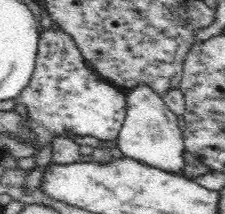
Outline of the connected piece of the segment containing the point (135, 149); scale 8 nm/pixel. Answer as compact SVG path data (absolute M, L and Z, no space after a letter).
M147 86L128 91L126 100L126 118L116 139L123 156L186 178L188 164L184 153L189 151L186 151L180 117L168 108L159 94Z

